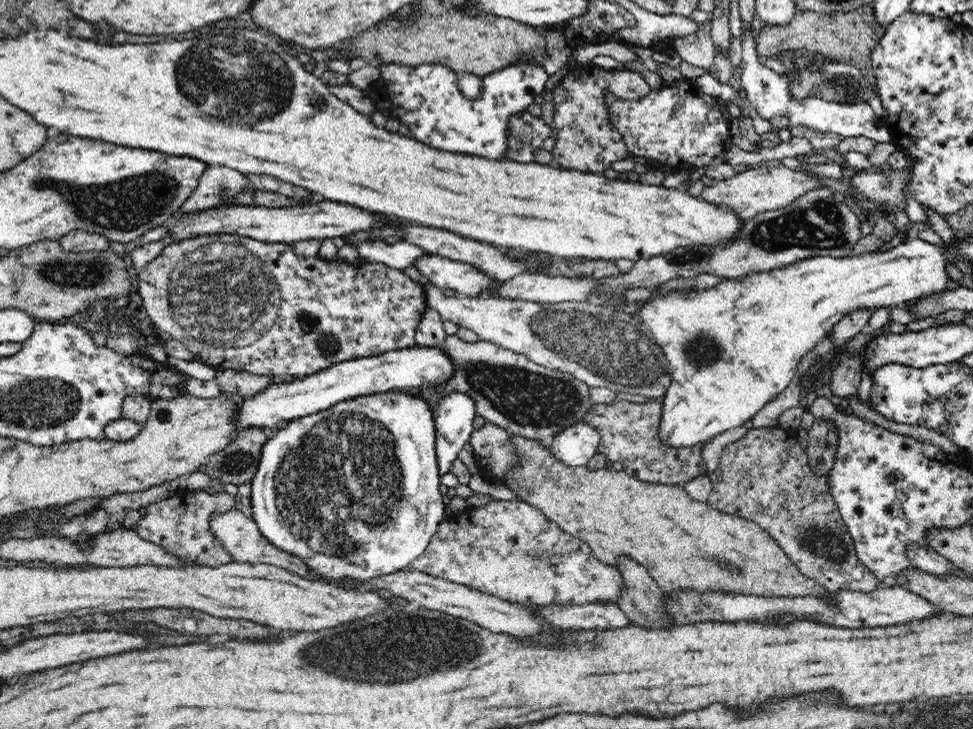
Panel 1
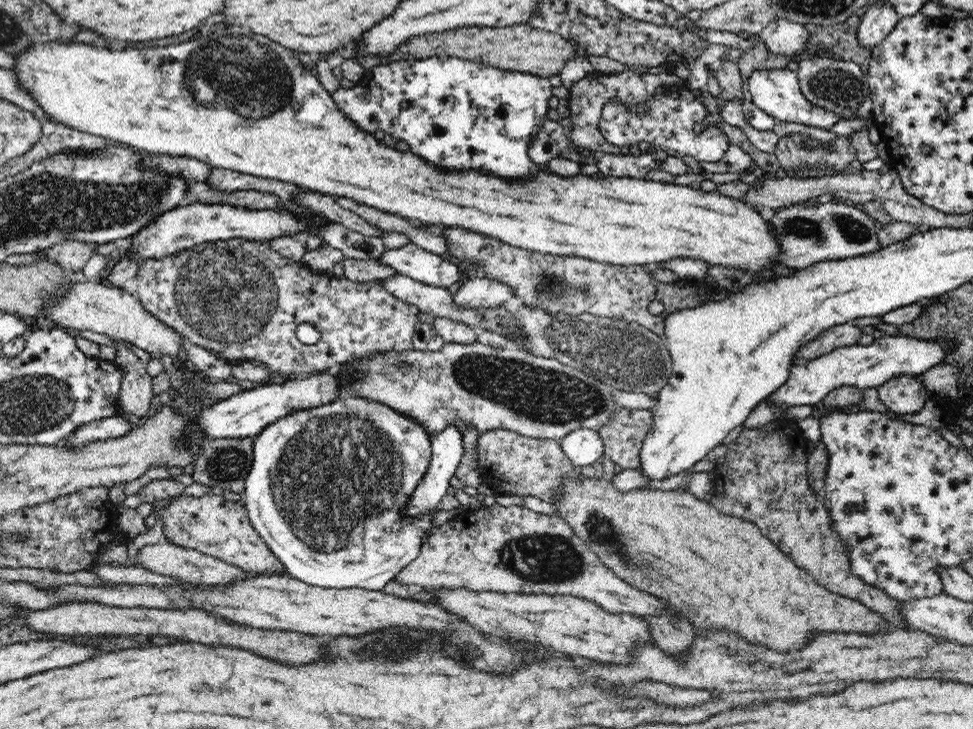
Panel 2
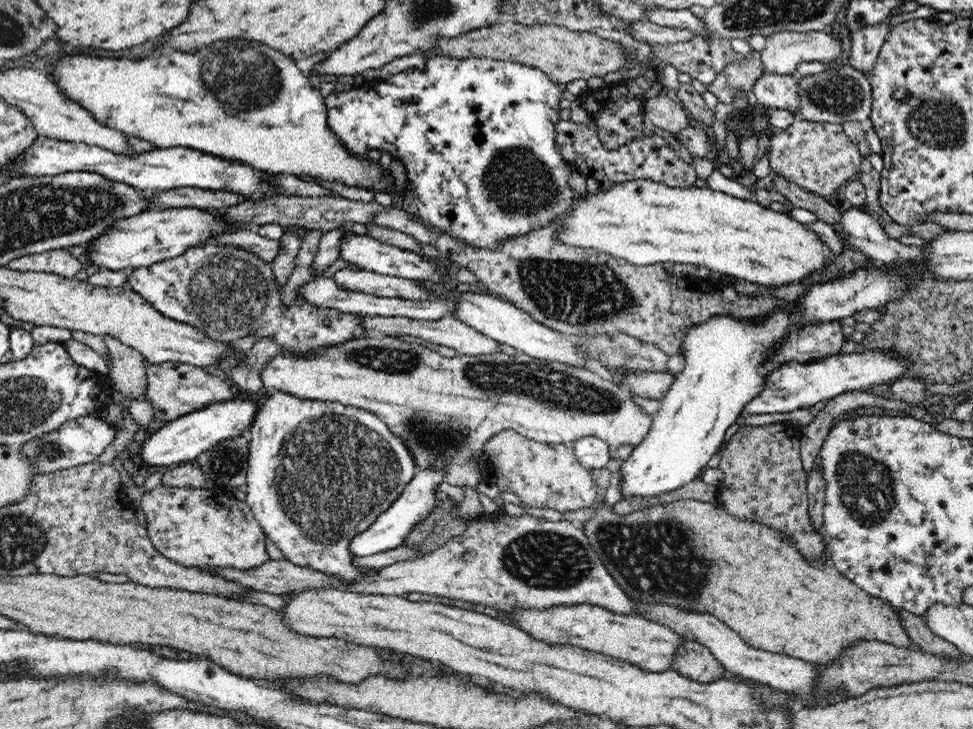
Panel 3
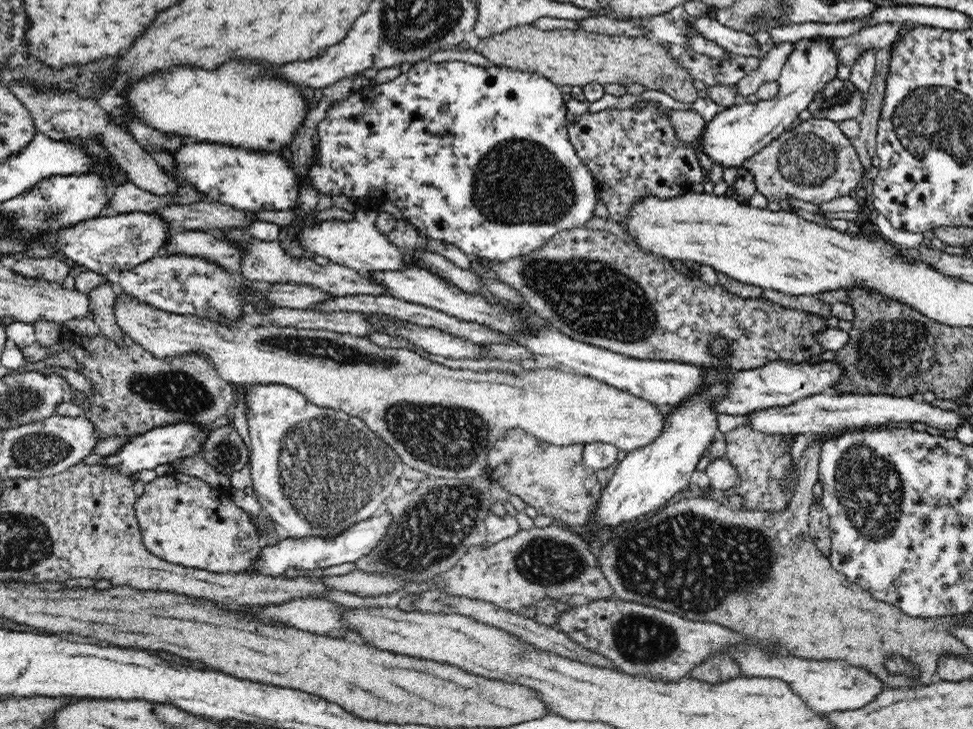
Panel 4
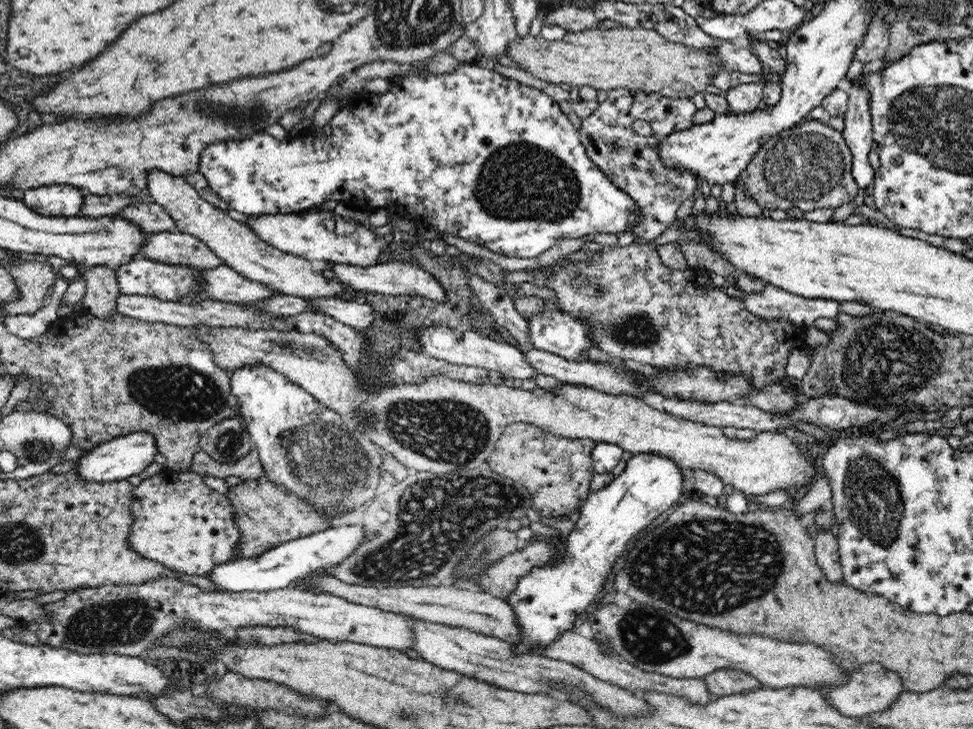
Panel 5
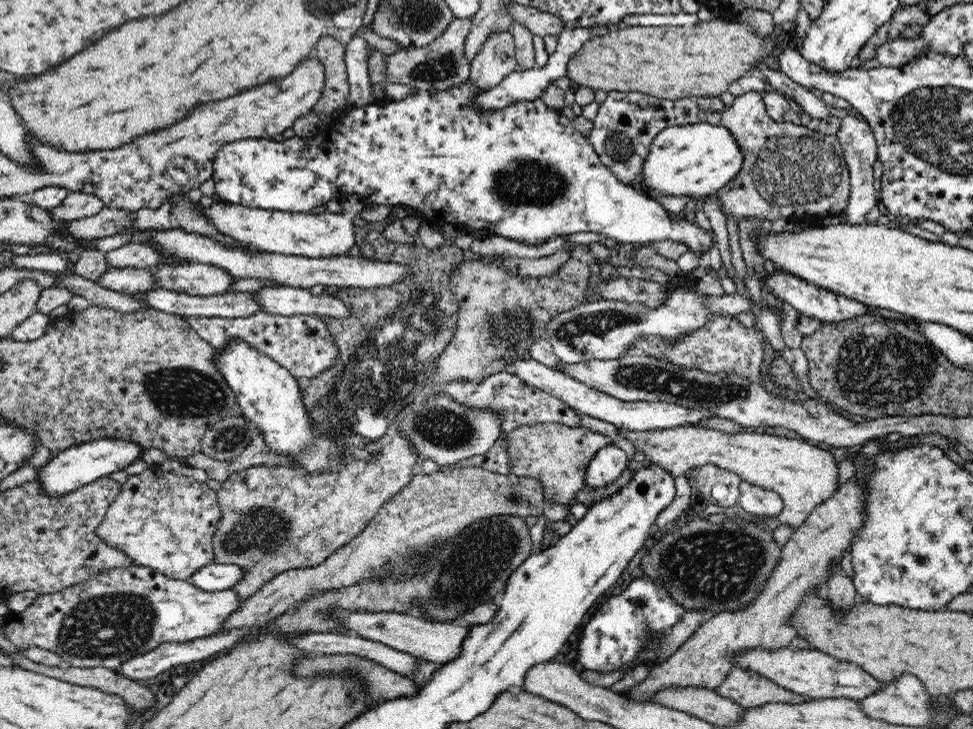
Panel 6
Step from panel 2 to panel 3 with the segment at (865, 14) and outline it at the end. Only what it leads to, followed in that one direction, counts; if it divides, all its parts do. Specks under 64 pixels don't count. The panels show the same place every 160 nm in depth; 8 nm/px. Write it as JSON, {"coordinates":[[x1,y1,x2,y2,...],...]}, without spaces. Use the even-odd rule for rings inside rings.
{"coordinates":[[919,5,912,12,898,14,893,18,887,17,884,22,876,24,876,26,872,25,862,28,862,30,855,30,853,33,847,33,846,63,864,74,870,82,880,49,894,26,916,18,927,19,935,12,937,11,934,8]]}

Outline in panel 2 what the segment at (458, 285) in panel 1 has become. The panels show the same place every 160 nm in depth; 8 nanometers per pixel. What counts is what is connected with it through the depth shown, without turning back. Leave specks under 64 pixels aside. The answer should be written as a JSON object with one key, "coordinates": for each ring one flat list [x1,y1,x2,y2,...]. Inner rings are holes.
{"coordinates":[[414,244,385,250,376,261,393,269,394,274,437,288,448,289,460,280,460,270,449,258,427,252]]}

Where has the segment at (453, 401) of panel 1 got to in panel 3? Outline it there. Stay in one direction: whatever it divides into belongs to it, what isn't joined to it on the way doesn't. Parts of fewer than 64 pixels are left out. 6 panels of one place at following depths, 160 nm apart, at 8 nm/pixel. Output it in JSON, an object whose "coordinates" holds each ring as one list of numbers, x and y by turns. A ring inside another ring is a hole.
{"coordinates":[[432,469,422,470,413,476,402,494,398,495,398,499,394,500,394,503,386,508,368,528,364,528,364,532,358,532,350,540,348,549,352,556,370,556,370,554,386,552,386,550,400,546,402,538,410,532,410,528,414,528,414,522,418,524,418,520,428,516,428,512,435,507,433,505,435,504,436,488,443,481,442,478,444,478,444,471,432,471]]}

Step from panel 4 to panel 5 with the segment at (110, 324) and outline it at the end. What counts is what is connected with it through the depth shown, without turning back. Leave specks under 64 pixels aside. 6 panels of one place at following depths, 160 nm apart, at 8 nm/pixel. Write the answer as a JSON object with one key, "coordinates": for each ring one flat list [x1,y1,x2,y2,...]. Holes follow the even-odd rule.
{"coordinates":[[106,265,92,266,81,278,87,289,83,297,83,310,100,318,111,318,115,312,115,298,121,294,115,270]]}

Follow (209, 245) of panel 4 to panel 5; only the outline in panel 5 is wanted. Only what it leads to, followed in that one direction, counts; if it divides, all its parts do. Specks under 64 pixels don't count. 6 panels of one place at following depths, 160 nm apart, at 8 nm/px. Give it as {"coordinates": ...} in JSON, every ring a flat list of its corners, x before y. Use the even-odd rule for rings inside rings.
{"coordinates":[[168,231,147,234,145,246,138,252,137,258,200,270,224,264,204,242,194,236]]}

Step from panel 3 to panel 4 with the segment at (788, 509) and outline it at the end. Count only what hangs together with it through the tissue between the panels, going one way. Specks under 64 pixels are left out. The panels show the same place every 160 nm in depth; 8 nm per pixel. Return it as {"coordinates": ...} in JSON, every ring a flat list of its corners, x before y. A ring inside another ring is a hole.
{"coordinates":[[740,425,726,432,727,459,736,467,741,478,741,483,725,492,728,499,732,494,739,494,746,499,744,507,754,511,785,510,792,498,793,489,782,489,782,478,786,474,786,468,790,464,788,446,794,442,794,435,769,435,758,432,750,425]]}

